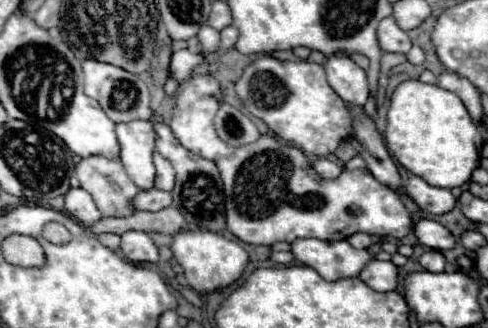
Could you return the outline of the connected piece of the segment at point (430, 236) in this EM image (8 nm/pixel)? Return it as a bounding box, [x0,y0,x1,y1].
[413,219,455,251]

